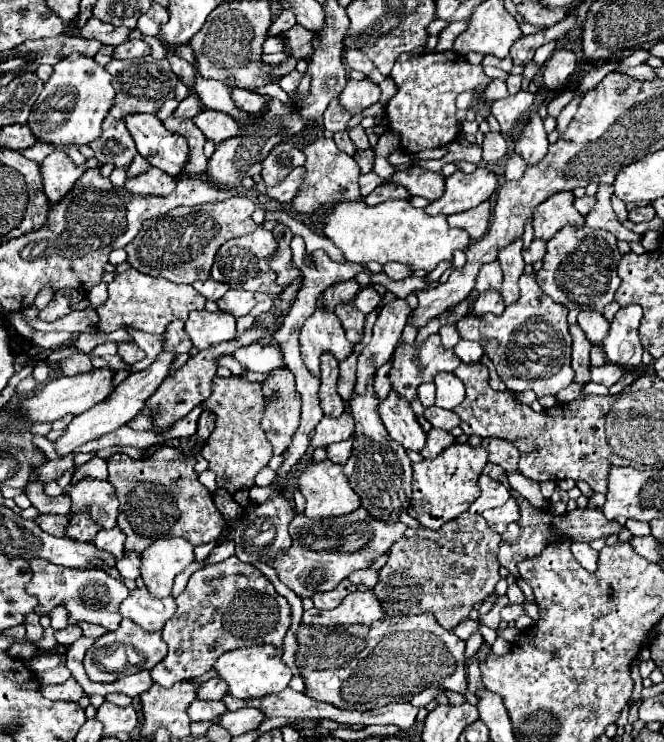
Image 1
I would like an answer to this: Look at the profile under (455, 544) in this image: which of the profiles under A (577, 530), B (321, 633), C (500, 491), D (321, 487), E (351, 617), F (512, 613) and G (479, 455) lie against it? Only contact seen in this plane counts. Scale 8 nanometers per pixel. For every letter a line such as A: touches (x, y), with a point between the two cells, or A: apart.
A: touches (498, 551)
B: touches (420, 614)
C: touches (473, 514)
D: apart
E: touches (379, 601)
F: apart
G: touches (443, 523)

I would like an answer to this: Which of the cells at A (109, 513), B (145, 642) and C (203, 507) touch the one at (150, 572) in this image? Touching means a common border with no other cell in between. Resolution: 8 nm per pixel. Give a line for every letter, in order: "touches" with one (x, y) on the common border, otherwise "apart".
A: apart
B: apart
C: touches (168, 537)

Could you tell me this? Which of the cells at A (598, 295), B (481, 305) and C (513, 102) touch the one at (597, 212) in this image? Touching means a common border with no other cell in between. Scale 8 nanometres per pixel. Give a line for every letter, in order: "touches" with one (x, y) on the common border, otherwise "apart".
A: touches (602, 228)
B: apart
C: apart

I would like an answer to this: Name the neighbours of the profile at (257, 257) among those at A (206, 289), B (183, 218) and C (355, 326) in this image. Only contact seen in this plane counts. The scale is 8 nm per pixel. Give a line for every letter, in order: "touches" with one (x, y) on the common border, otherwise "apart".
A: touches (220, 281)
B: touches (225, 242)
C: apart

